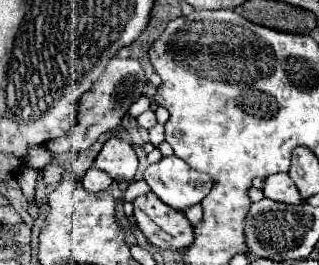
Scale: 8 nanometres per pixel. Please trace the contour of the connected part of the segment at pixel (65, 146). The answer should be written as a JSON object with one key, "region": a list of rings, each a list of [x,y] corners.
{"region":[[[114,57],[106,65],[106,71],[98,77],[94,87],[90,87],[90,91],[86,91],[86,95],[82,95],[82,101],[78,101],[78,119],[76,119],[76,125],[72,127],[72,131],[64,137],[58,137],[58,139],[52,139],[50,143],[46,143],[48,151],[50,153],[86,151],[102,133],[112,131],[120,125],[128,107],[144,93],[144,83],[146,83],[146,77],[136,59]]]}

